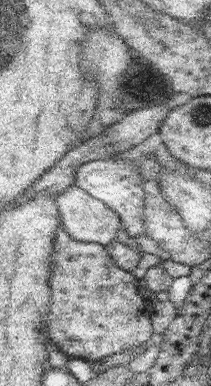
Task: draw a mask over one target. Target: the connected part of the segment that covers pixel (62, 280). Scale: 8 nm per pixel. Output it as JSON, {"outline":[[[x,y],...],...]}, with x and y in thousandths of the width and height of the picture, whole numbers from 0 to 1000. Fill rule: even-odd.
{"outline":[[[303,578],[265,619],[242,738],[242,813],[213,824],[227,870],[327,927],[493,933],[588,907],[682,902],[730,865],[711,813],[682,813],[697,788],[654,759],[654,720],[550,679],[507,637],[360,619]]]}

